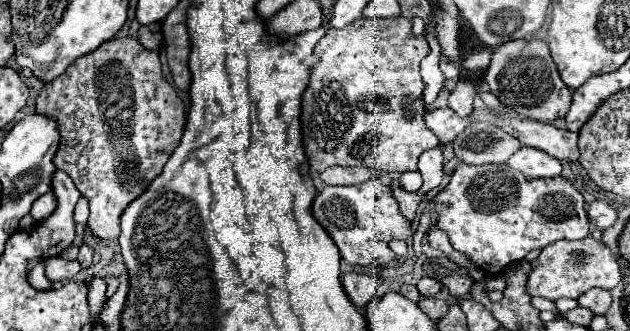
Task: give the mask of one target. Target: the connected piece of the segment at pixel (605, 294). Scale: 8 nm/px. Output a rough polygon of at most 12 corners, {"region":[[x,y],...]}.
{"region":[[592,288],[578,304],[606,314],[612,304],[610,290]]}

